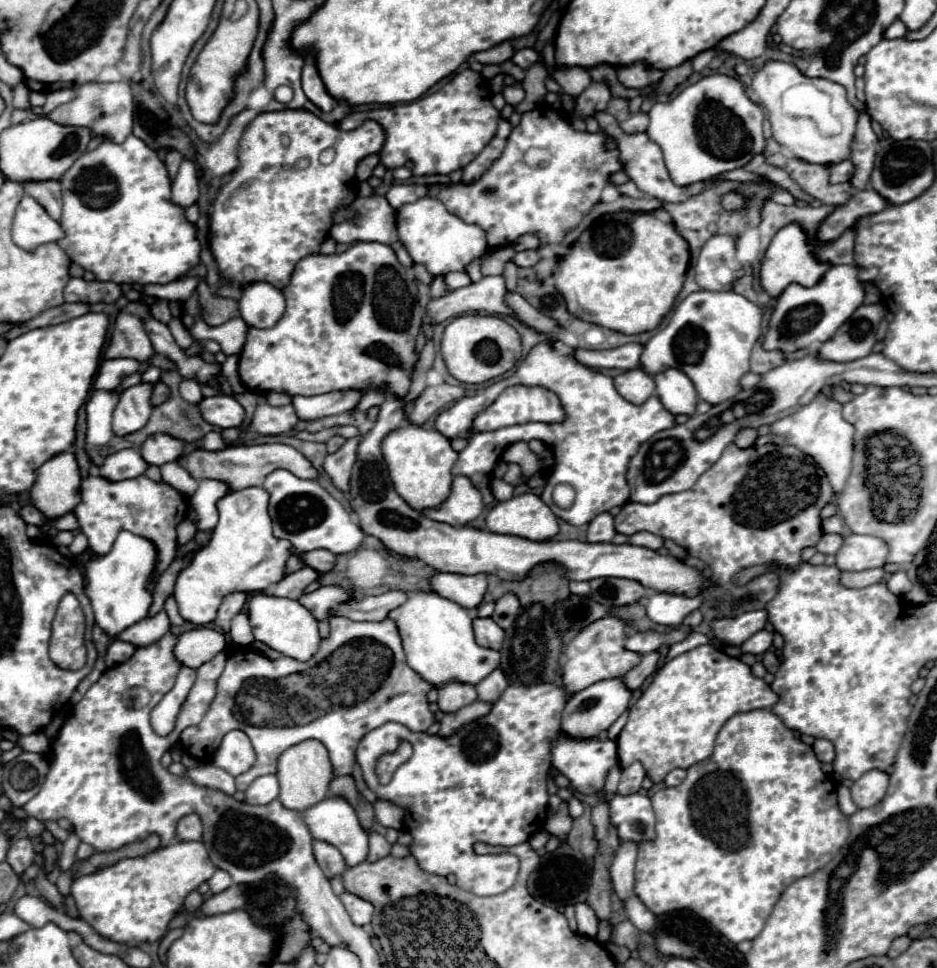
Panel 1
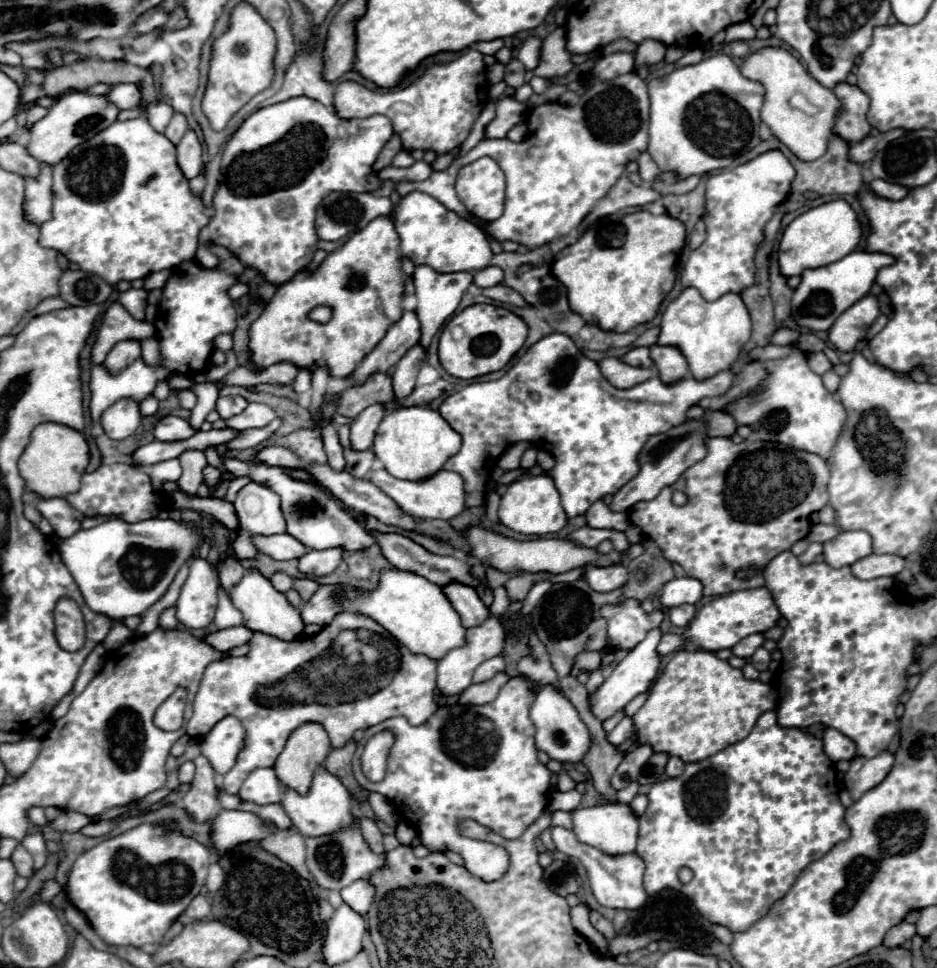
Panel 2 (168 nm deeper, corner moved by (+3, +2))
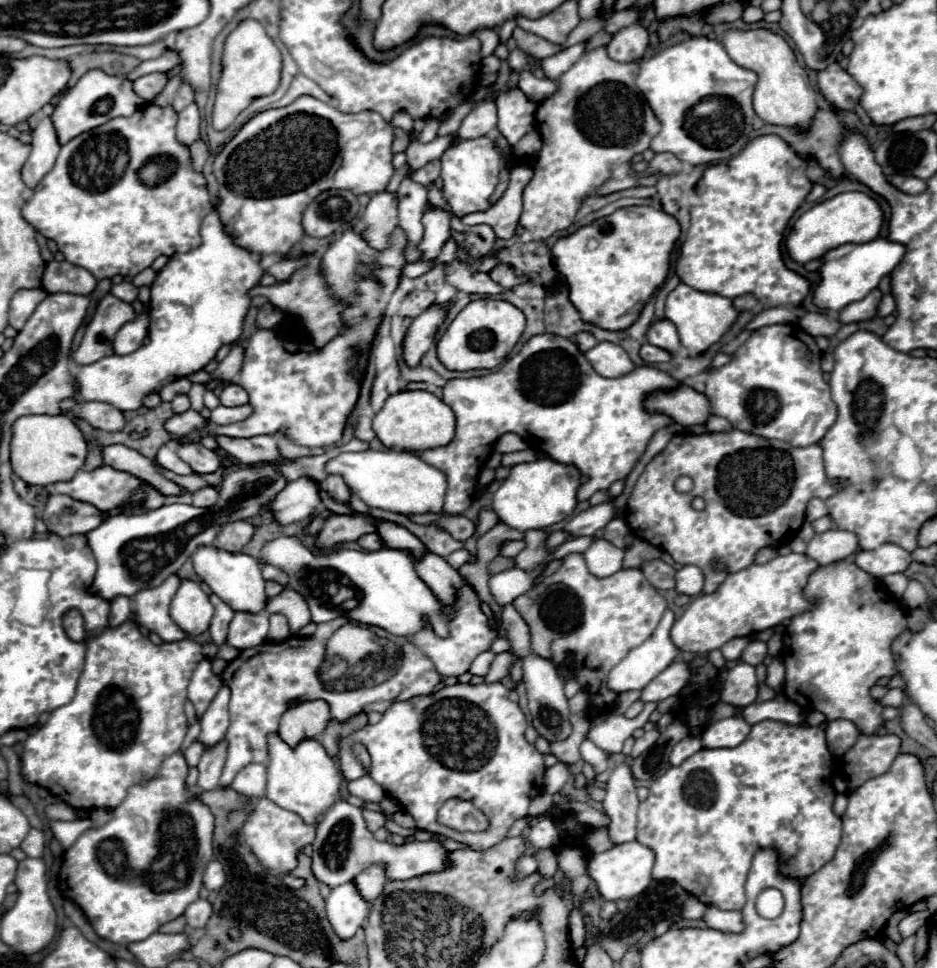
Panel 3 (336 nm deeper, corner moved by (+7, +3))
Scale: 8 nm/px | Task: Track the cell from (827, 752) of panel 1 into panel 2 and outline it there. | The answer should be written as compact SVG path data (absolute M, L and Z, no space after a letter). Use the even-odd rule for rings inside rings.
M826 729L824 733L824 751L826 755L836 763L836 761L850 761L856 755L856 743L840 733L838 729Z

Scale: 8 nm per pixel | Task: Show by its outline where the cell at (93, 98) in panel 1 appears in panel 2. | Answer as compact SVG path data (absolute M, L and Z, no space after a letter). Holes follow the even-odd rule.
M122 83L116 85L110 93L108 99L118 107L118 109L132 109L142 101L142 91L138 89L138 85L132 83Z

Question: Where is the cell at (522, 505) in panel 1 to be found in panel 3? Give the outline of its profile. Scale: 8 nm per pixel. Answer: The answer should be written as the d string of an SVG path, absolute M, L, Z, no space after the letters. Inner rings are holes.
M534 460L516 464L510 476L496 490L492 498L492 508L498 514L500 522L520 532L550 528L566 520L572 514L574 506L578 504L576 502L576 488L580 486L578 476L580 472L576 472L576 468L564 466L554 460Z

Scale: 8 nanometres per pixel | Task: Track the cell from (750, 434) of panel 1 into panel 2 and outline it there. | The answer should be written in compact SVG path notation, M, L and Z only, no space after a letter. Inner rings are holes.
M692 405L692 409L686 413L686 419L692 417L704 417L704 421L708 421L708 437L730 437L736 433L736 421L724 411Z

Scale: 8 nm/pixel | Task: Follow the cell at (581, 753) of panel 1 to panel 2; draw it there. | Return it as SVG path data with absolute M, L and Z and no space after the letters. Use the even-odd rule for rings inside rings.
M544 685L538 691L530 707L530 719L536 725L536 747L546 751L552 759L558 759L562 763L576 763L588 751L590 733L586 725L580 721L574 705L564 697L564 693L556 685Z

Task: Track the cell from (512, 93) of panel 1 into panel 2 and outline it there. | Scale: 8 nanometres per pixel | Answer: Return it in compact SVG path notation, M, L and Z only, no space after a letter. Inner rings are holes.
M512 59L508 65L506 65L506 77L504 77L506 85L510 87L520 87L522 83L526 83L526 67L518 61L518 59Z

